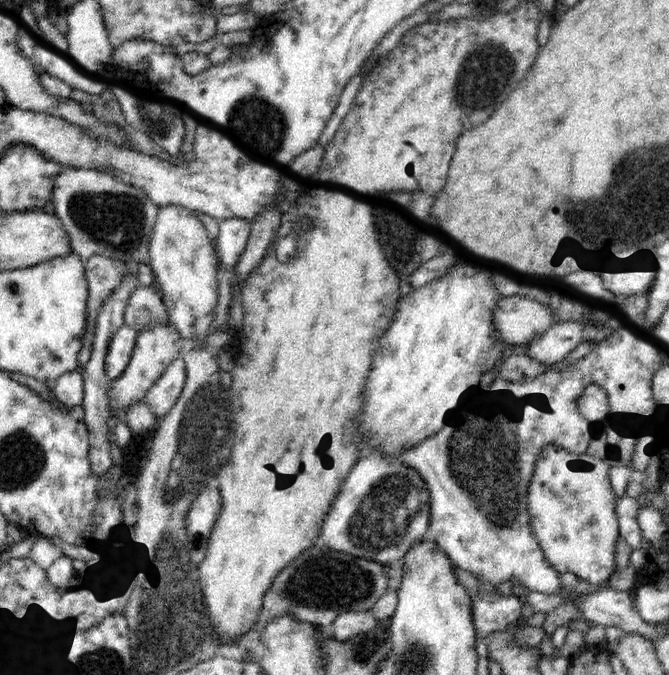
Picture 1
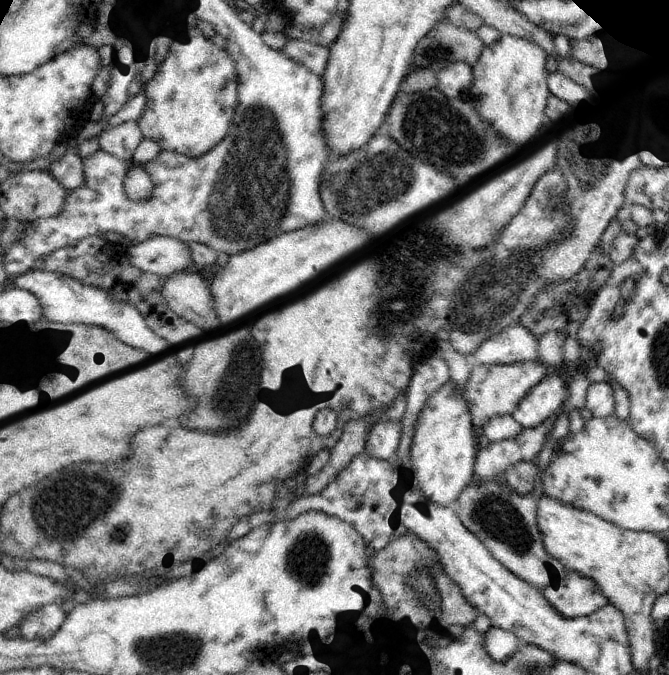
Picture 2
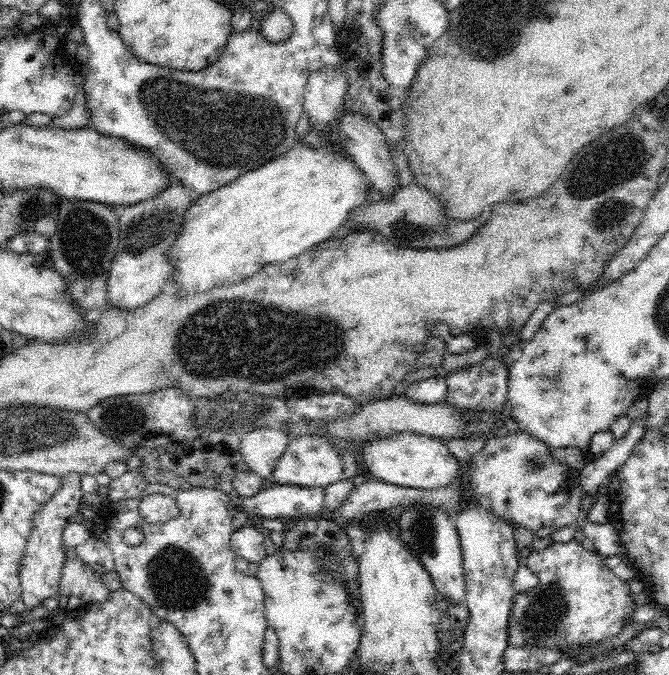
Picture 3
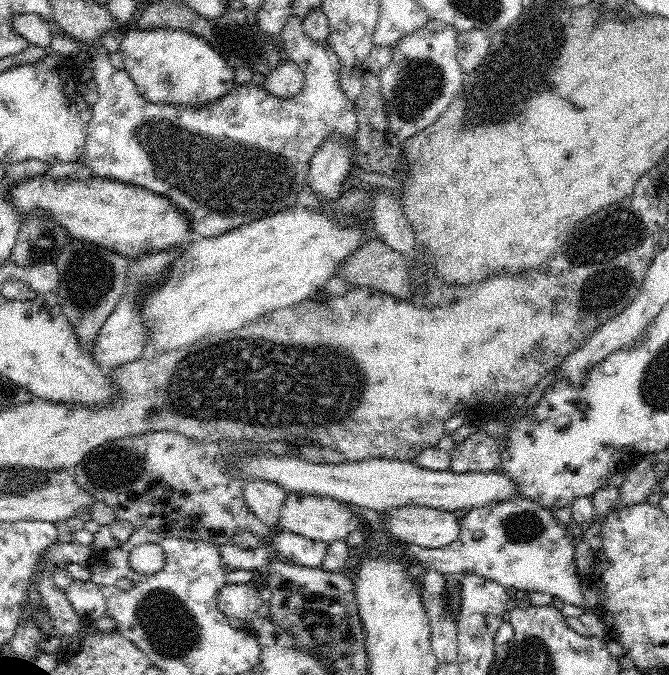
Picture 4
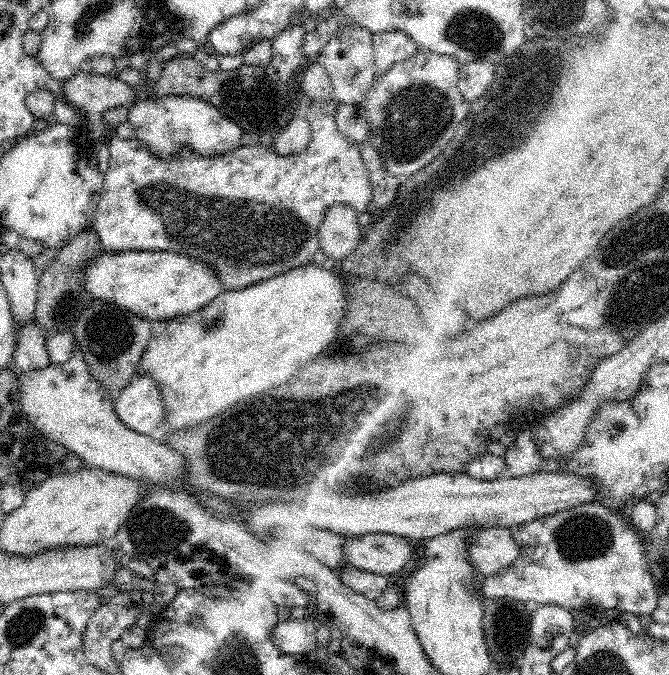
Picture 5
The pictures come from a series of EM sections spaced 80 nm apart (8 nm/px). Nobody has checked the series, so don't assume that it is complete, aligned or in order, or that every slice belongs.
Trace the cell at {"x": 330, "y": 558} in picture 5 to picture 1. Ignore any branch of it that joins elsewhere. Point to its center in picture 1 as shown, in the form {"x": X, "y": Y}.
{"x": 160, "y": 397}

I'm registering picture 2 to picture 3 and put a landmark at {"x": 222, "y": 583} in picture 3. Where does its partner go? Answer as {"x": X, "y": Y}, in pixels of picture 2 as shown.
{"x": 650, "y": 395}

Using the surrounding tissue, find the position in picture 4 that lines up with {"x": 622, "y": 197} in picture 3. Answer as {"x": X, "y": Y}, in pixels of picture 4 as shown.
{"x": 620, "y": 266}

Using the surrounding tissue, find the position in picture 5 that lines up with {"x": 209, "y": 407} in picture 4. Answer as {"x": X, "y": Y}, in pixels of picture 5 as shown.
{"x": 247, "y": 472}

